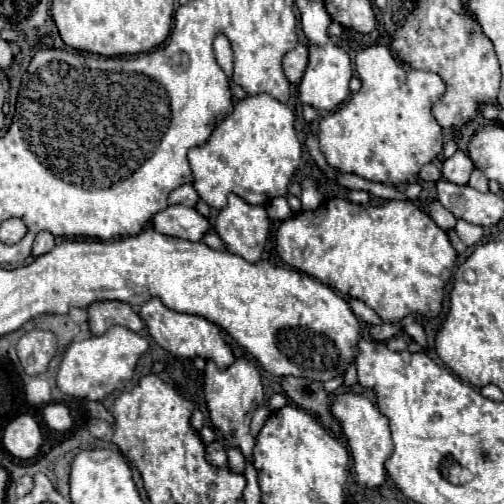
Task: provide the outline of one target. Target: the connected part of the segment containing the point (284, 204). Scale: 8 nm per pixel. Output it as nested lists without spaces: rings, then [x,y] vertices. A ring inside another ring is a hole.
[[[278,197],[270,200],[266,206],[266,211],[268,217],[273,221],[284,221],[292,215],[288,202],[284,197]]]

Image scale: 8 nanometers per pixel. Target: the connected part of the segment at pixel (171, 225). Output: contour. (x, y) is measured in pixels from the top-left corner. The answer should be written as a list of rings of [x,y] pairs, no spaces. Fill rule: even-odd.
[[[178,204],[178,206],[168,206],[166,210],[158,212],[158,216],[152,218],[152,226],[154,230],[166,236],[200,242],[204,234],[210,230],[210,220],[198,214],[196,208]]]

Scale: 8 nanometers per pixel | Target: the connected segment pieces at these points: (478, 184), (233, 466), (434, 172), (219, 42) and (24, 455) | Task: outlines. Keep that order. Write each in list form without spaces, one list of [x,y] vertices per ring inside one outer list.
[[[474,170],[472,176],[470,176],[468,186],[472,186],[474,190],[480,190],[480,192],[486,192],[488,190],[488,178],[480,170]]]
[[[228,448],[226,454],[228,454],[228,470],[234,472],[234,474],[242,474],[244,464],[246,464],[242,452],[238,452],[238,448]]]
[[[426,164],[418,170],[418,178],[422,180],[430,180],[430,182],[436,182],[440,178],[440,170],[434,166],[434,164]]]
[[[216,34],[214,36],[214,56],[216,62],[220,64],[222,72],[232,78],[232,68],[234,68],[234,58],[232,58],[232,48],[230,48],[230,40],[224,34]]]
[[[20,414],[6,426],[2,442],[14,458],[29,460],[40,451],[42,432],[40,432],[40,426],[33,416]]]

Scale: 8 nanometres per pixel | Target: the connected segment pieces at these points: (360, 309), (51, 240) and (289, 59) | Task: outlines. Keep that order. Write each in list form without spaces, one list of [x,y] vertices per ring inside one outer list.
[[[350,298],[348,300],[348,306],[352,308],[352,312],[360,318],[365,324],[371,325],[380,325],[382,324],[382,320],[366,306],[366,304],[362,304],[362,300],[356,300],[356,298]]]
[[[40,232],[40,234],[36,236],[36,240],[34,240],[32,256],[34,256],[34,258],[38,258],[38,256],[42,256],[42,254],[50,252],[54,246],[56,246],[56,238],[54,238],[54,236],[50,236],[50,232]]]
[[[298,44],[292,52],[288,52],[284,56],[282,66],[284,66],[284,72],[292,84],[300,82],[304,70],[306,70],[306,64],[308,64],[308,46],[306,44]]]

